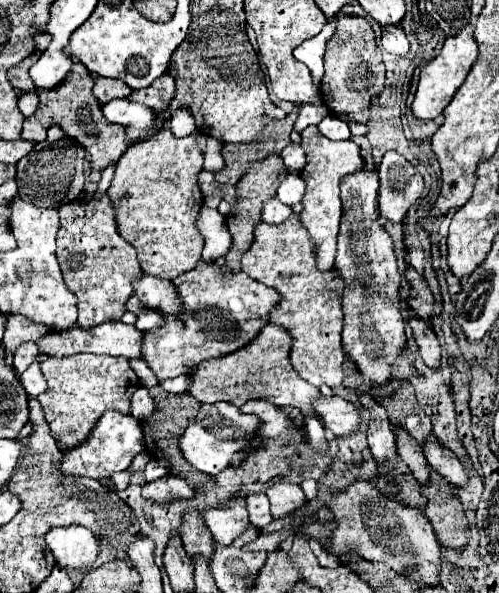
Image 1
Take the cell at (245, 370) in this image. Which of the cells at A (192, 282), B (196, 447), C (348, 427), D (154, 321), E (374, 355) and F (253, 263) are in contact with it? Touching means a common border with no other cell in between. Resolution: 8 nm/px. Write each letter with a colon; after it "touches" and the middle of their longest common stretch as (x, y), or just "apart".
A: touches (236, 350)
B: touches (221, 401)
C: touches (315, 405)
D: apart
E: apart
F: touches (290, 352)

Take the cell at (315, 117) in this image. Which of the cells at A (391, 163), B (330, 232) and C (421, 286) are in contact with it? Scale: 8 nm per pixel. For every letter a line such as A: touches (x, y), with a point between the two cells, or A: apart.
A: apart
B: touches (308, 126)
C: apart

